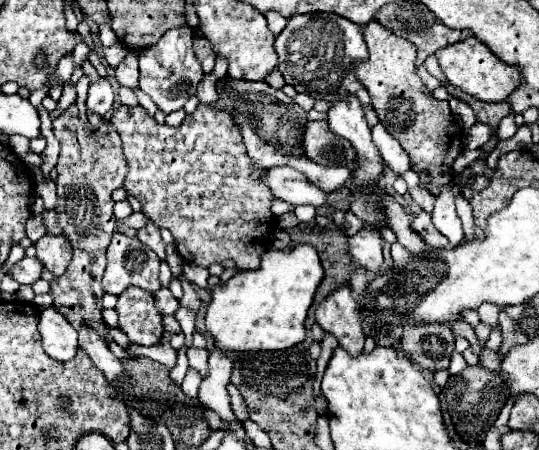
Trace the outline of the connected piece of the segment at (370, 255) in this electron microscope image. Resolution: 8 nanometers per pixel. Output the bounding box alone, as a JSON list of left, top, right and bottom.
[348,228,382,272]

